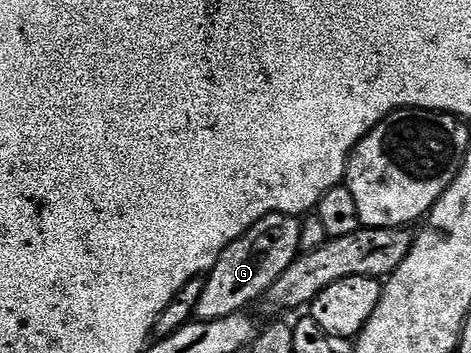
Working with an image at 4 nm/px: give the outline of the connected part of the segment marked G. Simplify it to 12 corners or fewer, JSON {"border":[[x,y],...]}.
{"border":[[267,214],[224,249],[195,317],[241,313],[301,253],[301,219]]}

